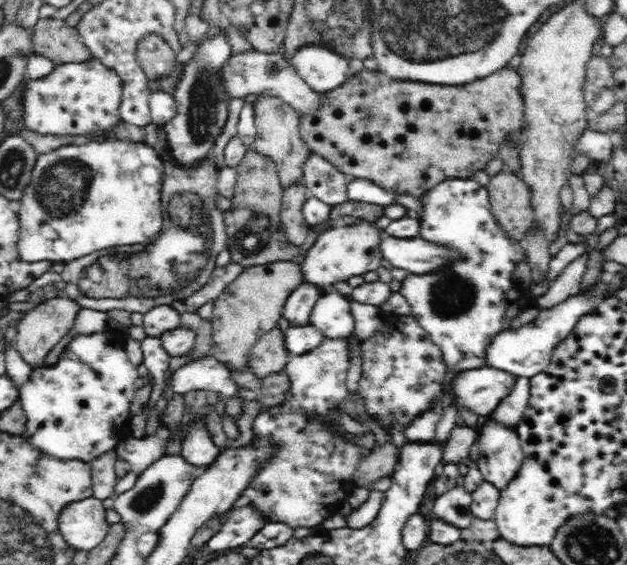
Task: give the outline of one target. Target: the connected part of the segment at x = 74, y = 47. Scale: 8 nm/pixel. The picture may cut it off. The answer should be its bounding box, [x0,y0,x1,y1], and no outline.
[32,18,92,65]

